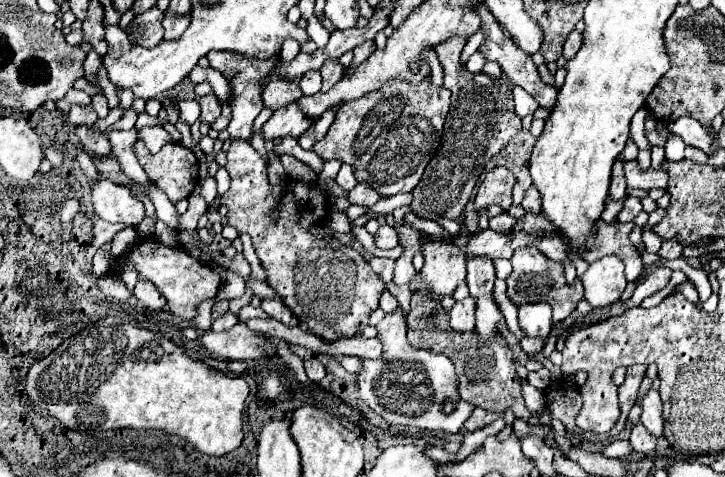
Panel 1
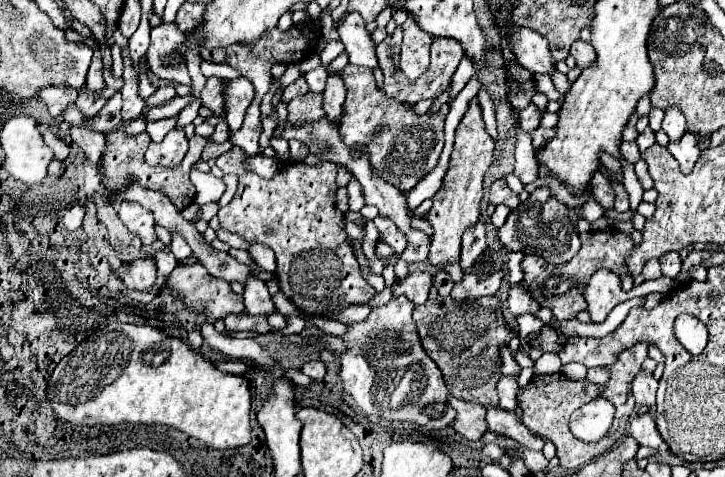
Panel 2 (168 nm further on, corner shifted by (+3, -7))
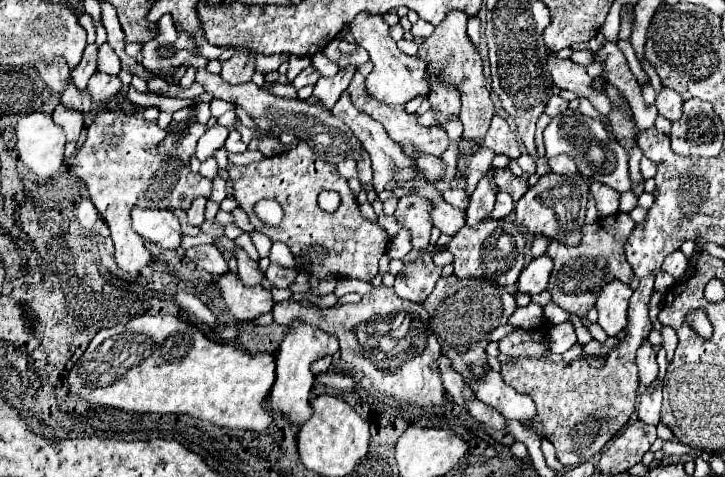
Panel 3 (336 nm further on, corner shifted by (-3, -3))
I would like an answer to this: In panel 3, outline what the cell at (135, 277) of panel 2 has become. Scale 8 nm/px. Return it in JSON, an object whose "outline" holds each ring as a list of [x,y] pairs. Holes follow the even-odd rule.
{"outline":[[[99,114],[87,128],[87,140],[71,160],[71,168],[87,184],[89,196],[111,230],[115,244],[115,262],[129,276],[137,278],[145,266],[153,260],[143,246],[143,238],[131,230],[131,208],[183,208],[187,210],[197,196],[209,198],[211,180],[201,174],[191,174],[189,168],[169,156],[157,154],[157,144],[169,134],[181,130],[185,124],[173,124],[169,130],[161,130],[155,122],[147,122],[141,114]]]}

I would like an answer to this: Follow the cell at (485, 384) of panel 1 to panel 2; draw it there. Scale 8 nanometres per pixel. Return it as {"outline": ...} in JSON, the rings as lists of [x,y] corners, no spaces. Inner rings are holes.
{"outline":[[[433,288],[429,300],[415,306],[413,320],[417,322],[421,344],[431,360],[443,372],[443,380],[455,398],[475,402],[481,406],[497,406],[497,376],[501,376],[499,346],[507,344],[515,334],[507,326],[501,300],[497,296],[483,296],[467,302],[457,302],[451,296],[443,298]]]}

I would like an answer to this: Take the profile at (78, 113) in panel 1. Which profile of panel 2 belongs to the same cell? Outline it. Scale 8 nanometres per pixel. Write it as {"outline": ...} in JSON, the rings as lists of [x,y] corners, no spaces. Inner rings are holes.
{"outline":[[[81,90],[81,92],[79,92],[79,98],[77,98],[77,106],[81,108],[81,112],[83,112],[87,118],[95,116],[95,114],[105,106],[105,102],[107,102],[107,98],[101,98],[101,96],[97,96],[95,92],[87,92],[87,90]]]}

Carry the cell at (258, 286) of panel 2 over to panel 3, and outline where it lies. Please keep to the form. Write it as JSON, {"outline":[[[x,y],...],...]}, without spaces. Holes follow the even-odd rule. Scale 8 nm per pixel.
{"outline":[[[237,248],[237,266],[239,266],[239,278],[245,286],[261,286],[261,280],[265,278],[265,274],[259,270],[259,264],[255,260],[251,260],[247,256],[245,250]]]}

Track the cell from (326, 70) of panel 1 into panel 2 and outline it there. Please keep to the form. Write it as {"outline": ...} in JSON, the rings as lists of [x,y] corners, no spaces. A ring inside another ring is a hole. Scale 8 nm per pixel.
{"outline":[[[329,76],[325,86],[325,114],[331,122],[341,122],[343,116],[343,102],[345,102],[345,84],[339,76]]]}

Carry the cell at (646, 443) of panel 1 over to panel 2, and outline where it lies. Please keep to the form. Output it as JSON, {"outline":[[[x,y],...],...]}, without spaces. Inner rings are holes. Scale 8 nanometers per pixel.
{"outline":[[[643,412],[643,414],[637,414],[631,424],[629,424],[629,434],[633,438],[637,438],[637,442],[641,442],[641,446],[651,446],[651,448],[657,448],[663,438],[655,426],[655,420],[651,416],[651,412]]]}

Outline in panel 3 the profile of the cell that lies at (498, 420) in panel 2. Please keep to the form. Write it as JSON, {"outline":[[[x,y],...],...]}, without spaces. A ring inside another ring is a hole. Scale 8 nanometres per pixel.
{"outline":[[[491,370],[487,376],[471,380],[469,386],[471,386],[471,390],[475,392],[475,396],[481,402],[495,408],[503,418],[517,420],[517,422],[521,422],[525,426],[533,424],[533,418],[537,414],[535,402],[529,396],[519,394],[517,390],[507,386],[503,382],[501,374]]]}

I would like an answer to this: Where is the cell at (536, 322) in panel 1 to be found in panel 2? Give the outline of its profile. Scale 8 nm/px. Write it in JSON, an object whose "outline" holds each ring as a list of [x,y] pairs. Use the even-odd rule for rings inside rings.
{"outline":[[[521,282],[519,284],[513,284],[509,288],[509,296],[507,296],[507,304],[509,304],[509,310],[511,314],[519,316],[519,314],[535,314],[539,310],[539,302],[531,296],[529,288],[523,286]]]}

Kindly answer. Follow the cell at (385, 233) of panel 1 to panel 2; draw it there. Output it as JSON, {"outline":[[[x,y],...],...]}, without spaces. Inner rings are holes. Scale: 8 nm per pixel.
{"outline":[[[377,216],[375,224],[377,224],[377,230],[379,230],[379,236],[383,238],[383,242],[387,242],[389,246],[393,246],[395,254],[401,254],[407,248],[405,234],[401,234],[401,230],[395,226],[395,222],[391,218]]]}

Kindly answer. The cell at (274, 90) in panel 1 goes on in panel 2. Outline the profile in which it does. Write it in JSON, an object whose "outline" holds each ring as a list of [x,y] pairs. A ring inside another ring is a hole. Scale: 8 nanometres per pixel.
{"outline":[[[301,76],[301,78],[297,78],[293,84],[289,84],[289,86],[285,88],[285,92],[283,92],[283,100],[289,102],[289,100],[293,100],[295,96],[303,96],[305,92],[309,92],[309,86],[307,86],[305,78]]]}

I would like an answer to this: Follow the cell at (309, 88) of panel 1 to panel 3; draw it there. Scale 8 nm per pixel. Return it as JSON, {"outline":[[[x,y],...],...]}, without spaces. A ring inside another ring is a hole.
{"outline":[[[323,52],[315,54],[315,56],[311,58],[311,62],[313,62],[313,66],[319,70],[321,76],[335,76],[335,74],[339,72],[339,66],[337,66],[335,62],[331,62]]]}

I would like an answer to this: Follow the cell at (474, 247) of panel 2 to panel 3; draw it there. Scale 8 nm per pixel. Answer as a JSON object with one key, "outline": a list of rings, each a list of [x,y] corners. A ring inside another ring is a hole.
{"outline":[[[491,172],[479,182],[477,190],[471,194],[469,206],[465,210],[465,224],[467,226],[477,226],[479,222],[483,222],[483,218],[491,216],[491,210],[495,206],[495,194],[489,186],[491,180]]]}

